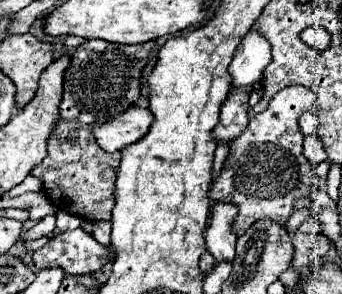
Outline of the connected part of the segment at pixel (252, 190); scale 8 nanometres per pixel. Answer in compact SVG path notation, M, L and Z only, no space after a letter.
M288 86L280 90L270 106L262 114L254 114L244 132L228 142L230 152L222 164L220 176L212 184L210 200L214 204L228 202L238 206L238 216L234 218L236 236L264 218L286 224L294 212L294 202L316 184L316 174L302 150L304 134L298 126L300 114L310 110L314 98L314 92L306 86Z

